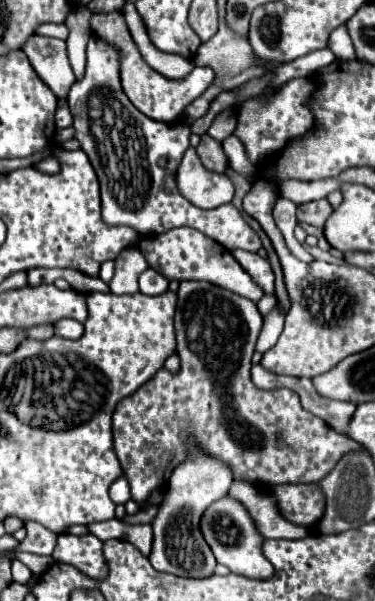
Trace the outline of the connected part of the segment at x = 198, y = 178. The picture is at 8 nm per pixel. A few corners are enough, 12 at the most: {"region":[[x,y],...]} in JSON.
{"region":[[189,148],[175,176],[197,208],[231,202],[233,184],[207,170]]}

